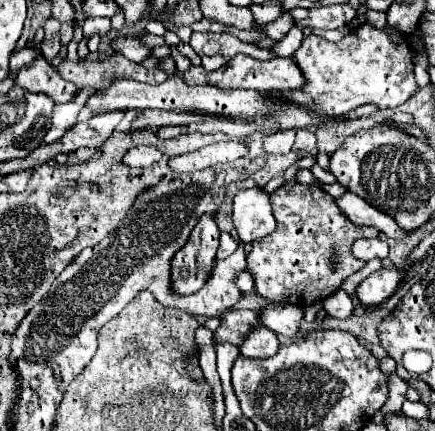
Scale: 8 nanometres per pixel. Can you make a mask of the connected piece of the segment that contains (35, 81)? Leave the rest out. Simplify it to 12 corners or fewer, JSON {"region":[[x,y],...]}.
{"region":[[42,56],[18,72],[16,86],[74,100],[76,86]]}

